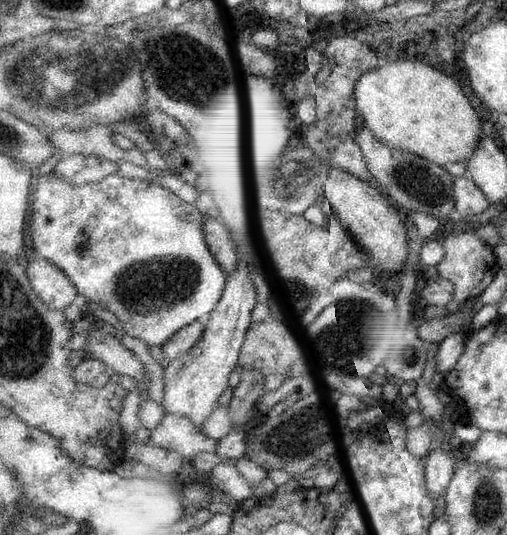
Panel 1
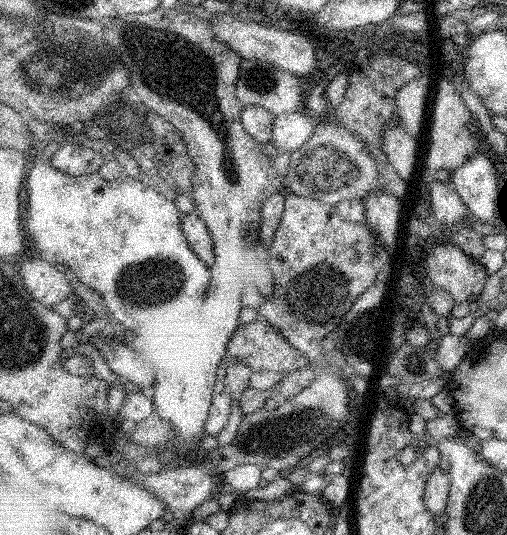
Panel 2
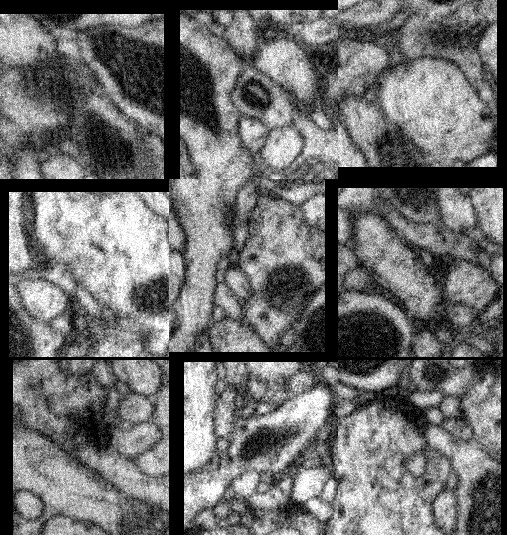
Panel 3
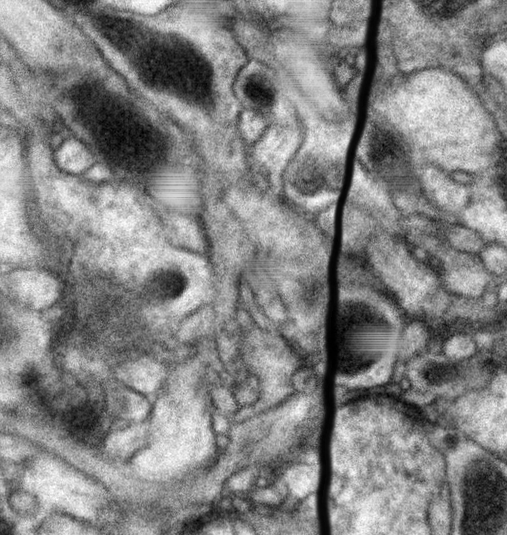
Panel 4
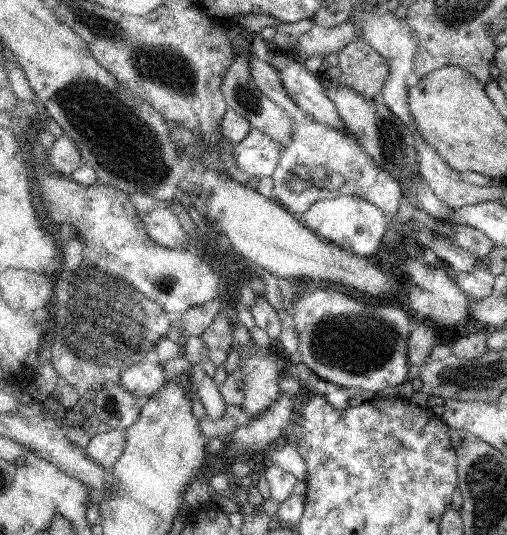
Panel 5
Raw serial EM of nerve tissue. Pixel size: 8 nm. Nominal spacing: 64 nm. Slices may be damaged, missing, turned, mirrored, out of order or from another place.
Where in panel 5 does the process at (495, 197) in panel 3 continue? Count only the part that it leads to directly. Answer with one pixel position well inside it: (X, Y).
(494, 219)

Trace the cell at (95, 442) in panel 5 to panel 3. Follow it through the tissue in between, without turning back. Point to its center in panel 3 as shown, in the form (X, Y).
(132, 445)

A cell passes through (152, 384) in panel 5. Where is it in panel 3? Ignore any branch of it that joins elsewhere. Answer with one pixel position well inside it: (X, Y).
(142, 374)

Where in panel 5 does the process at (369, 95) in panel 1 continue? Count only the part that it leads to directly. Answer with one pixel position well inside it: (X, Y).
(451, 108)

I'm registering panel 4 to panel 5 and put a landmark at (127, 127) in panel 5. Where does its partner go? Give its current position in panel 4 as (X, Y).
(136, 127)

